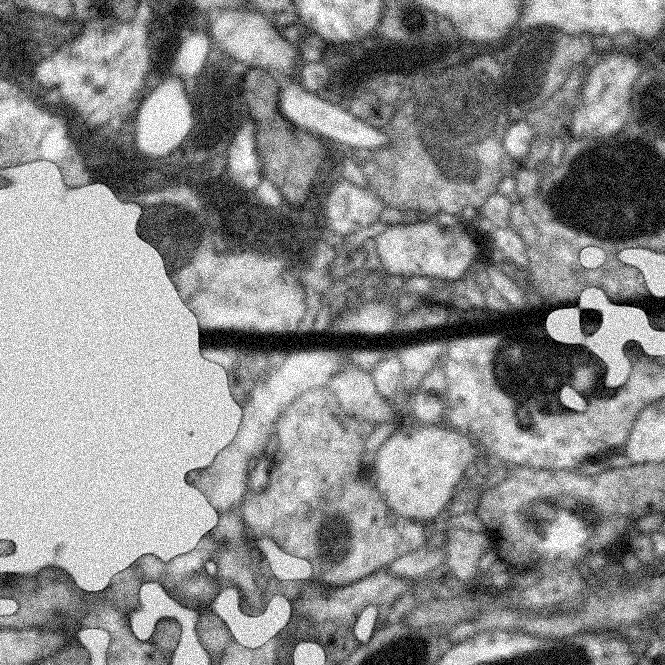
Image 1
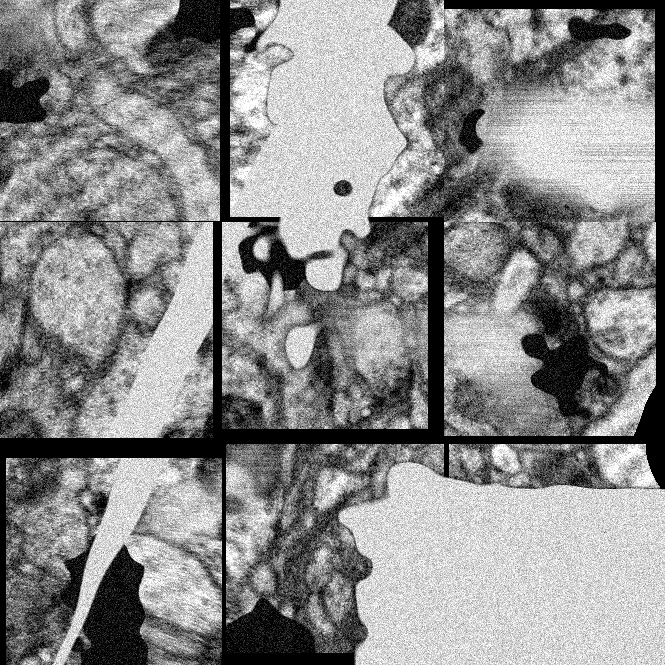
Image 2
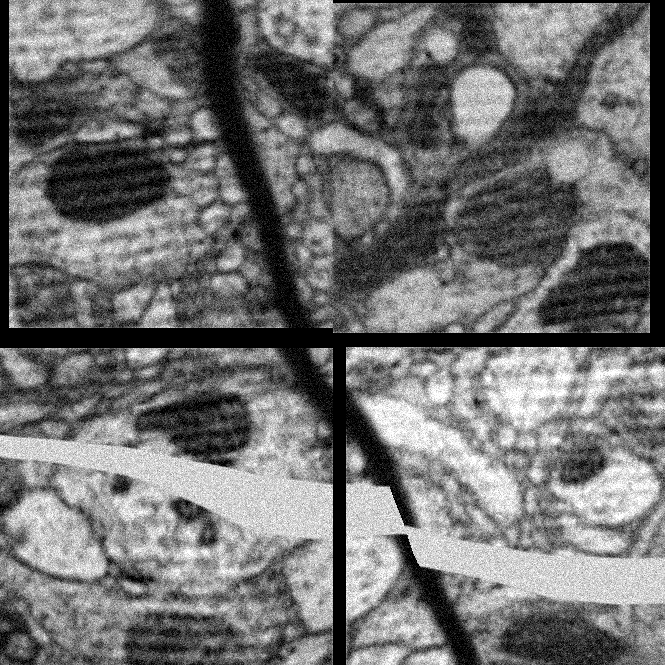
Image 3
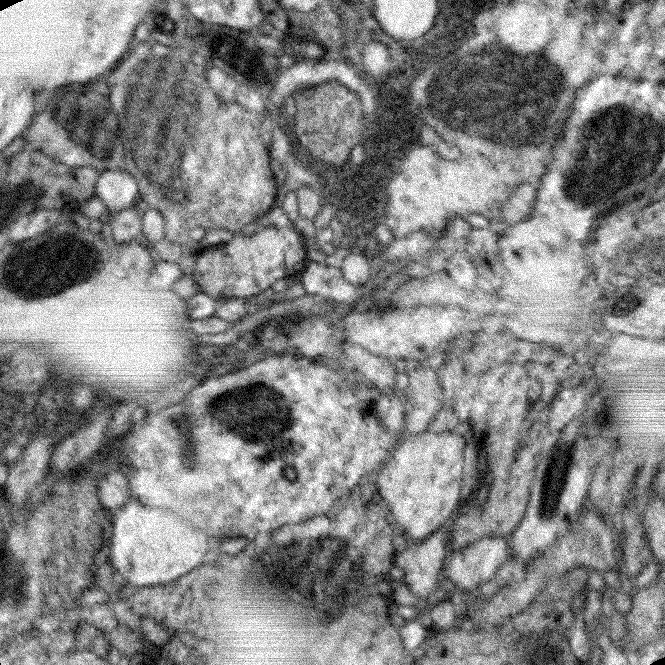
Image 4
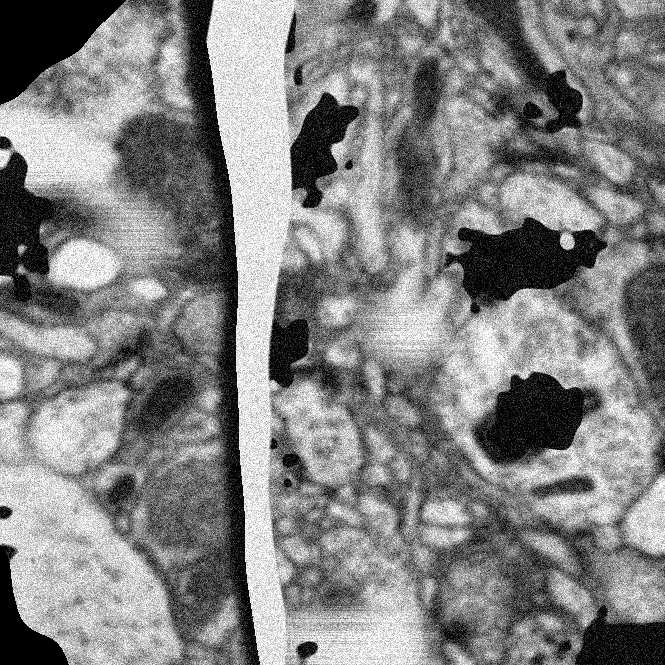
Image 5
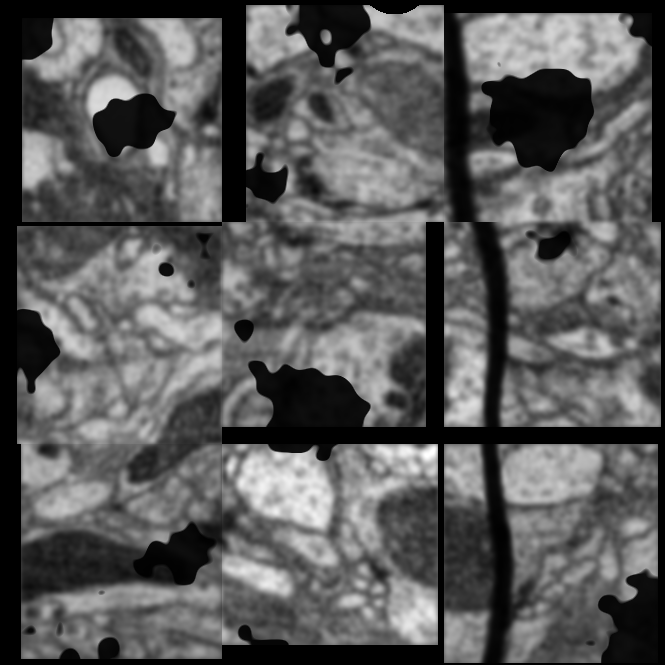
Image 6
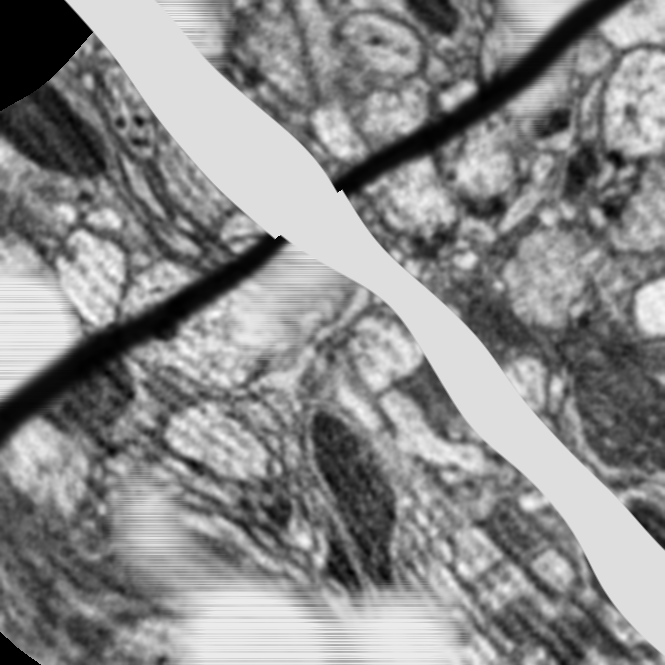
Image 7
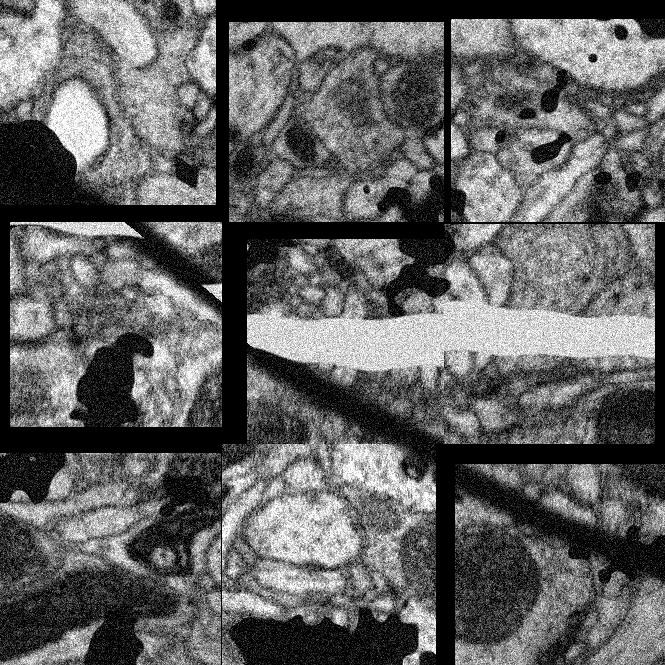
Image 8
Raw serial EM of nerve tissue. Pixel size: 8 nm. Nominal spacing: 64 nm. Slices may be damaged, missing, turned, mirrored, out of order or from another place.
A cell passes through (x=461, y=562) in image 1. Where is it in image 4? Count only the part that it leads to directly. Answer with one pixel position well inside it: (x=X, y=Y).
(x=420, y=565)

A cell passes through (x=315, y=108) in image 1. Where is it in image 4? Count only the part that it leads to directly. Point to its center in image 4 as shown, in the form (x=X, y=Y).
(x=300, y=74)

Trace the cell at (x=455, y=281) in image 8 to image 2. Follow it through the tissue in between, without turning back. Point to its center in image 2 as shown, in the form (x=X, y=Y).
(x=332, y=486)

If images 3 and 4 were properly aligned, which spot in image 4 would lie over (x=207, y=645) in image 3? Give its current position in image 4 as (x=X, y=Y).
(x=320, y=567)

